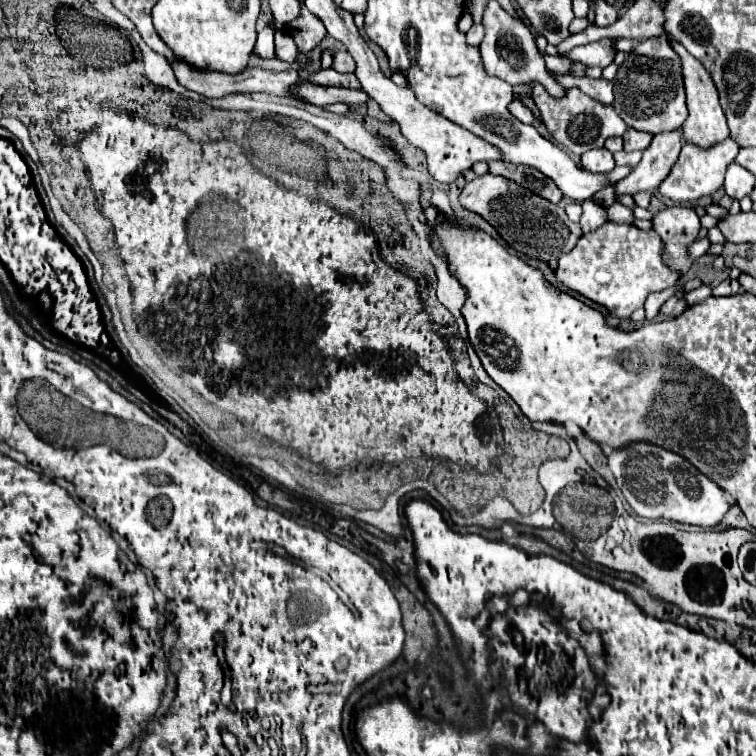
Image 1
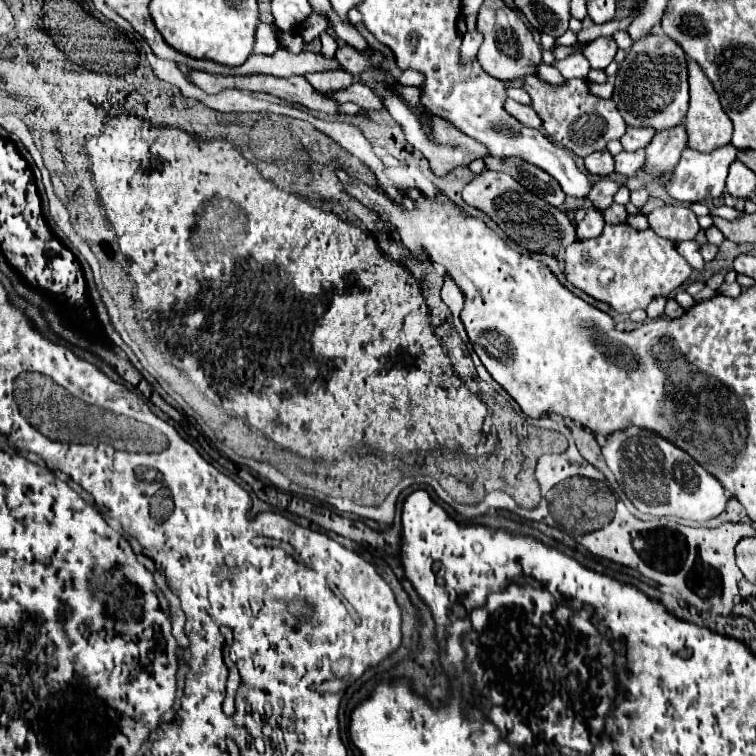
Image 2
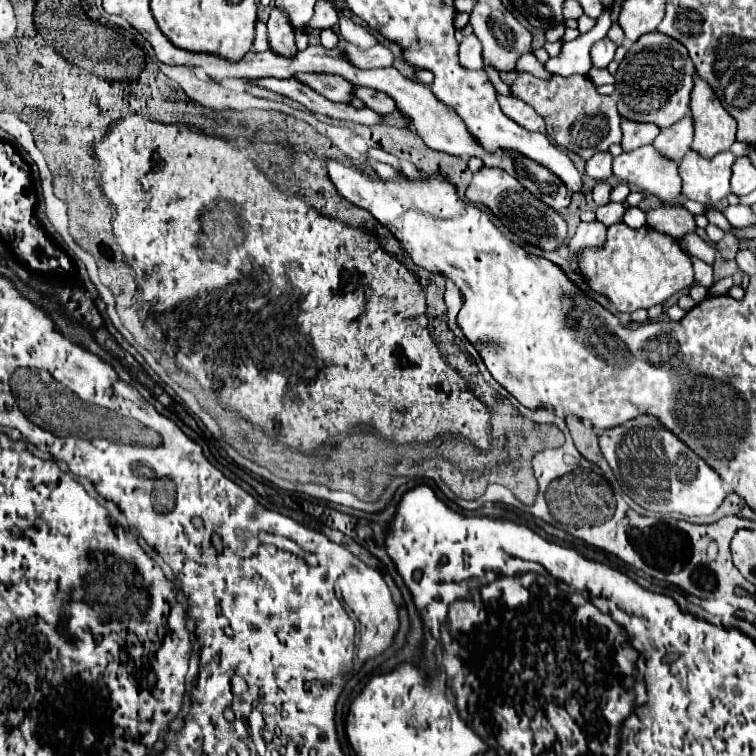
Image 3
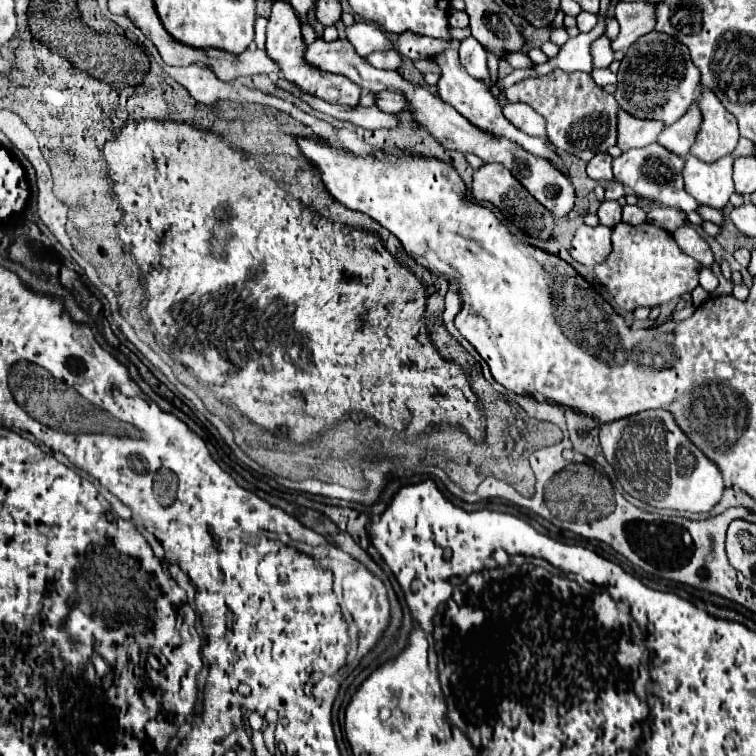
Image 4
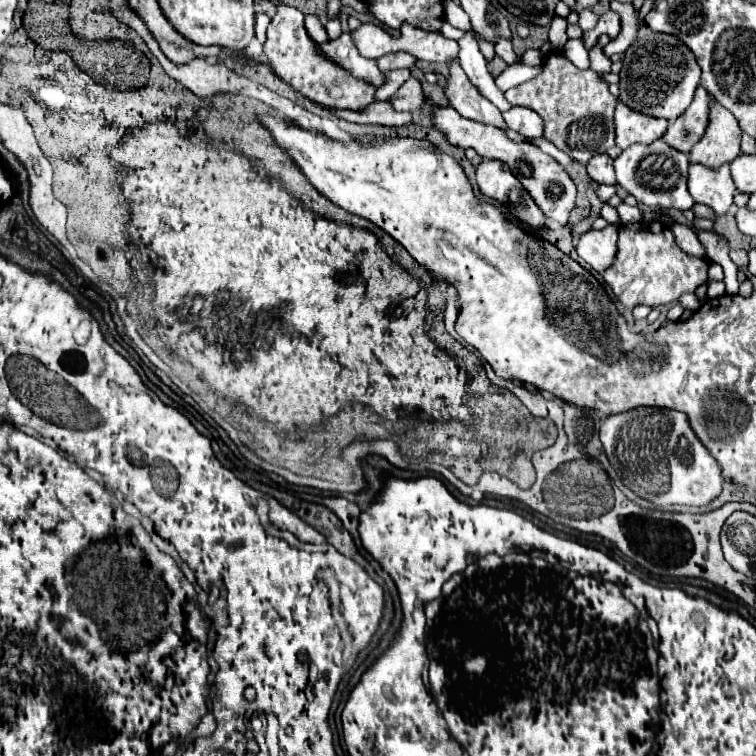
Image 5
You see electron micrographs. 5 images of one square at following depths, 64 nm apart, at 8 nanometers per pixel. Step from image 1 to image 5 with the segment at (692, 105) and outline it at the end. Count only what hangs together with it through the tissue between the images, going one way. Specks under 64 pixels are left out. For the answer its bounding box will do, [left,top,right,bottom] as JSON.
[690,104,742,168]

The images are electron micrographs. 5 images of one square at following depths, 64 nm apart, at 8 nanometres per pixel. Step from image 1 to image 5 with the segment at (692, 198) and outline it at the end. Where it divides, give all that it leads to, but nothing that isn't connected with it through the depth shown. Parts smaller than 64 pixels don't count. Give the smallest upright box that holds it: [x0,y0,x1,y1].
[688,164,736,216]

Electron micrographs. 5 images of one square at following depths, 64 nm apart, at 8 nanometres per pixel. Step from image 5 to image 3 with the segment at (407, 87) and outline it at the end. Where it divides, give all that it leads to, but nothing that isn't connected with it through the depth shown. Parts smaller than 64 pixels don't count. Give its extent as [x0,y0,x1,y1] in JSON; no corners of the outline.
[354,86,396,114]

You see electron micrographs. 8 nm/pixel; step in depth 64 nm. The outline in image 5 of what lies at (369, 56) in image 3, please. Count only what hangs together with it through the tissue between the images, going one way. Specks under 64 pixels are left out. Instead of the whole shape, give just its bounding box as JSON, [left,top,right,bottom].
[376,52,416,70]

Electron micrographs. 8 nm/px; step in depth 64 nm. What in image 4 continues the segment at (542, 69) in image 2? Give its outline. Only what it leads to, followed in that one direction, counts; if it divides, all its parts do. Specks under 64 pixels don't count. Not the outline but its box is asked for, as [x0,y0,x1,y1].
[502,52,532,68]

